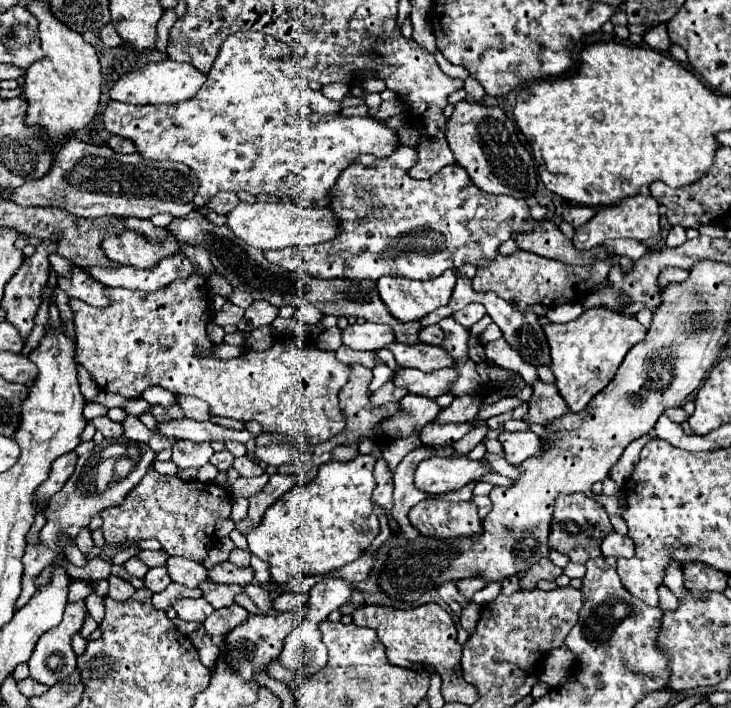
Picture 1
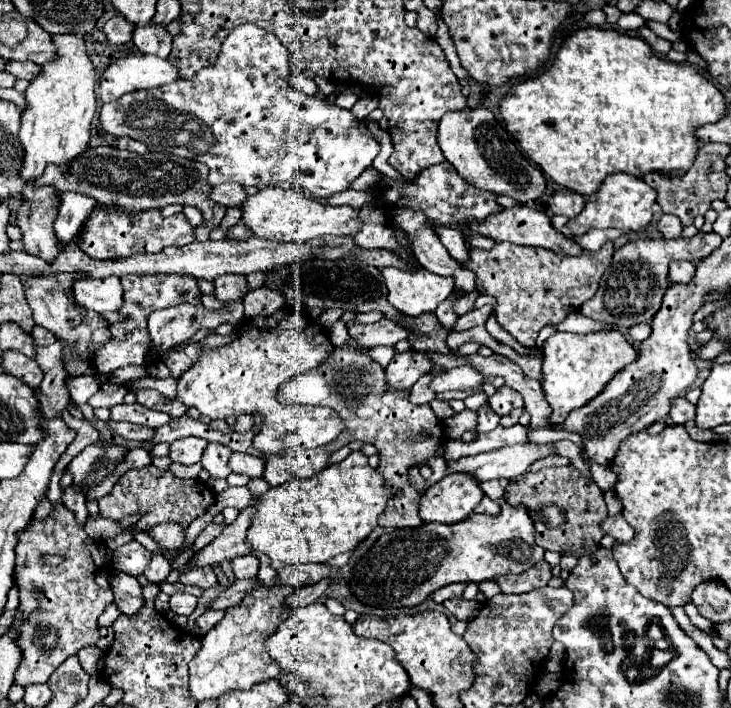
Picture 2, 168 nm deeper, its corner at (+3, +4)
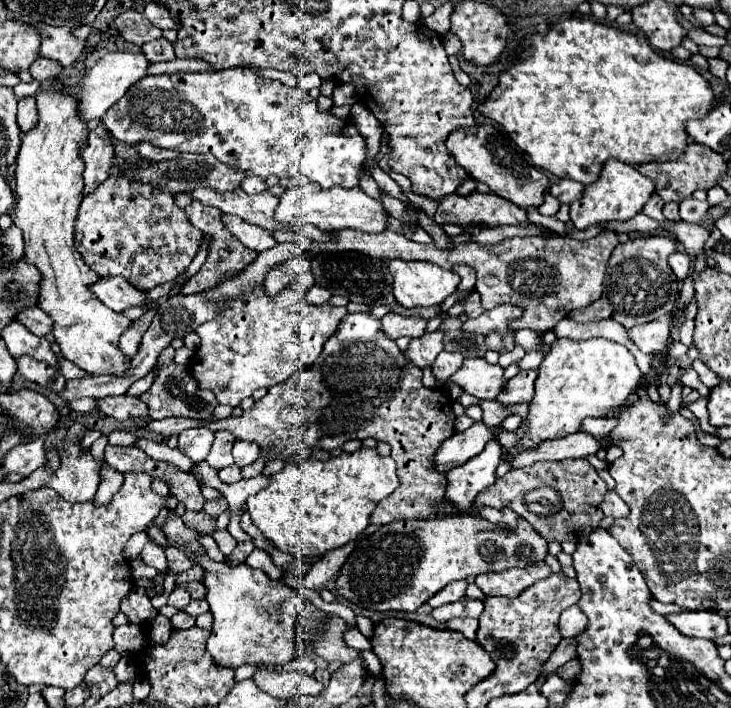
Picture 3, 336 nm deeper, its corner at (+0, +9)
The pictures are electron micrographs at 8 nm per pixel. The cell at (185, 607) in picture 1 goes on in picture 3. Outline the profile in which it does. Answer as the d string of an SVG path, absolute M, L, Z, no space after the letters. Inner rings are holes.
M173 589L169 593L169 605L177 607L177 609L185 609L191 601L191 595L185 591L185 589Z

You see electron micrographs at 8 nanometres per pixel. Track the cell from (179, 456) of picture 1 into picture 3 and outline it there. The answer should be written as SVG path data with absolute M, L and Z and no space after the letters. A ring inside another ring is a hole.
M185 429L179 433L179 451L187 455L191 461L203 461L211 449L213 443L213 433L209 429Z

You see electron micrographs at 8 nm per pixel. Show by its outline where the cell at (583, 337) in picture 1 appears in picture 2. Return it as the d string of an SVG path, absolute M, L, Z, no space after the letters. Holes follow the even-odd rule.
M602 330L584 336L558 332L546 340L542 354L542 392L552 408L550 422L556 426L562 424L572 410L582 408L592 398L596 398L614 378L614 374L618 374L622 368L636 360L634 348L624 340L618 330Z

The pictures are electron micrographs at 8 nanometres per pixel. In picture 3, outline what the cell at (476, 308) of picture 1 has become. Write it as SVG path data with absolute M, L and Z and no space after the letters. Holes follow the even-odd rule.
M497 305L489 311L483 311L479 317L475 319L467 319L463 323L463 329L467 333L481 333L481 335L487 335L489 331L497 331L505 337L505 345L513 345L513 329L509 329L507 321L509 319L515 319L515 317L521 317L521 309L515 307L515 305Z

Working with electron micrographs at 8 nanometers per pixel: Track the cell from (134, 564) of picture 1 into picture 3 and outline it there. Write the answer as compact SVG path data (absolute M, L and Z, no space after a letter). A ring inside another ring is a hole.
M145 531L135 533L135 535L127 541L127 545L125 545L125 549L123 549L125 559L127 559L127 561L139 559L139 557L141 557L141 551L143 551L143 547L145 547L145 543L147 543L147 533L145 533Z

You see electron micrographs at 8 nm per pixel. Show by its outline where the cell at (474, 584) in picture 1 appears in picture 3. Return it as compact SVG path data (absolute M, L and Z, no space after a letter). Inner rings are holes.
M455 581L453 585L447 585L445 589L441 589L439 593L435 593L427 603L431 607L439 607L443 603L453 603L453 601L459 601L463 595L465 595L465 589L467 589L467 581Z

